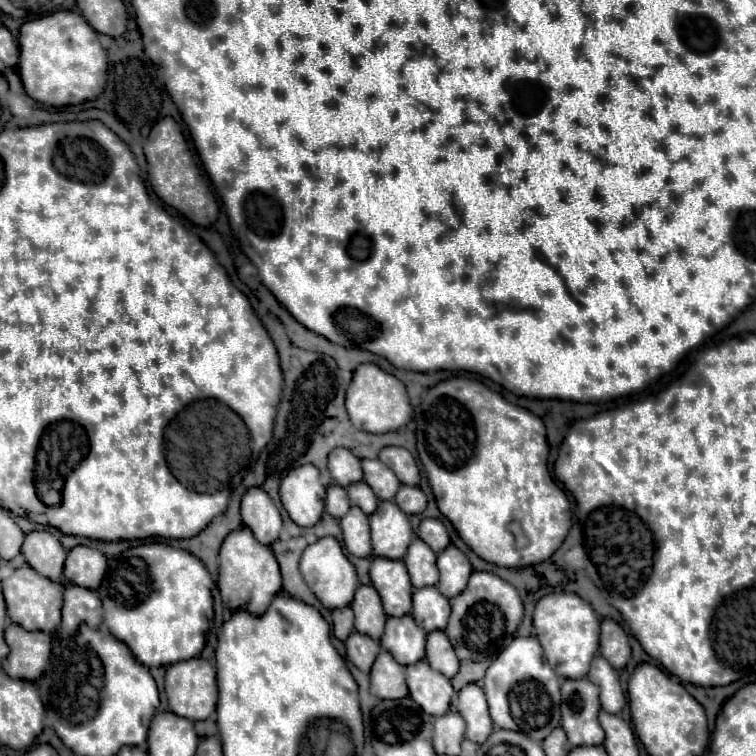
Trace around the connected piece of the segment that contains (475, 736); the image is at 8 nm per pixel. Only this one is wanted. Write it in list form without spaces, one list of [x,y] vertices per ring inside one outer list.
[[[473,682],[467,684],[465,688],[461,688],[457,710],[467,722],[465,738],[475,742],[475,744],[483,744],[483,740],[487,740],[487,736],[493,730],[493,722],[489,718],[489,710],[487,710],[483,690]]]

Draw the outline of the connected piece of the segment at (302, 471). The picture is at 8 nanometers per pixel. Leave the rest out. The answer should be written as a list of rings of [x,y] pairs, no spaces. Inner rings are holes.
[[[305,464],[305,466],[299,466],[299,468],[293,468],[283,480],[281,480],[281,486],[279,486],[279,496],[281,496],[281,502],[283,502],[283,508],[287,510],[287,514],[291,516],[291,520],[299,526],[313,526],[319,522],[321,514],[323,514],[323,508],[325,508],[325,486],[321,484],[321,478],[319,478],[319,470],[313,466],[313,464]]]

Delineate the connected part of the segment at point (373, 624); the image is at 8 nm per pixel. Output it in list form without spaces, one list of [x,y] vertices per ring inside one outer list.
[[[359,586],[355,592],[355,598],[351,602],[351,608],[355,612],[355,630],[359,634],[371,636],[373,640],[379,640],[385,626],[385,612],[379,600],[379,594],[373,586]]]

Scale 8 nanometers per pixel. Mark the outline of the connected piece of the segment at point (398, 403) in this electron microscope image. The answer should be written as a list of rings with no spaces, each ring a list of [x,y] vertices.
[[[361,364],[353,372],[353,380],[347,388],[345,408],[347,408],[349,420],[355,428],[373,432],[373,434],[385,434],[385,432],[397,430],[397,428],[405,426],[413,416],[413,408],[409,404],[405,386],[393,374],[381,370],[377,364]]]

